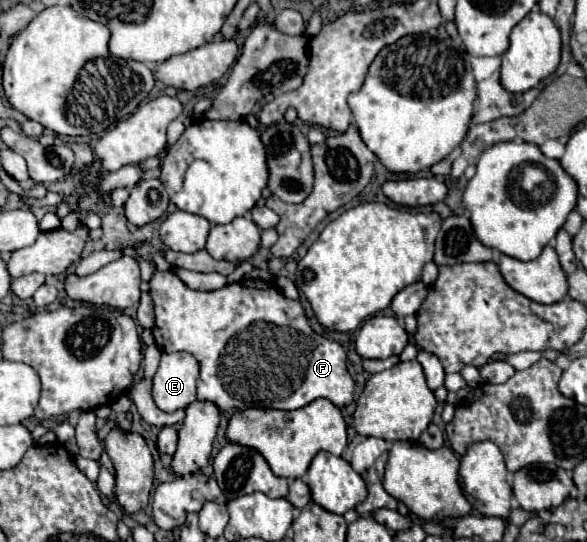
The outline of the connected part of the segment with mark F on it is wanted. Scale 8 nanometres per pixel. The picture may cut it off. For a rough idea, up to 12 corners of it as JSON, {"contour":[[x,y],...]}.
{"contour":[[267,281],[149,285],[221,411],[353,401],[345,349]]}

